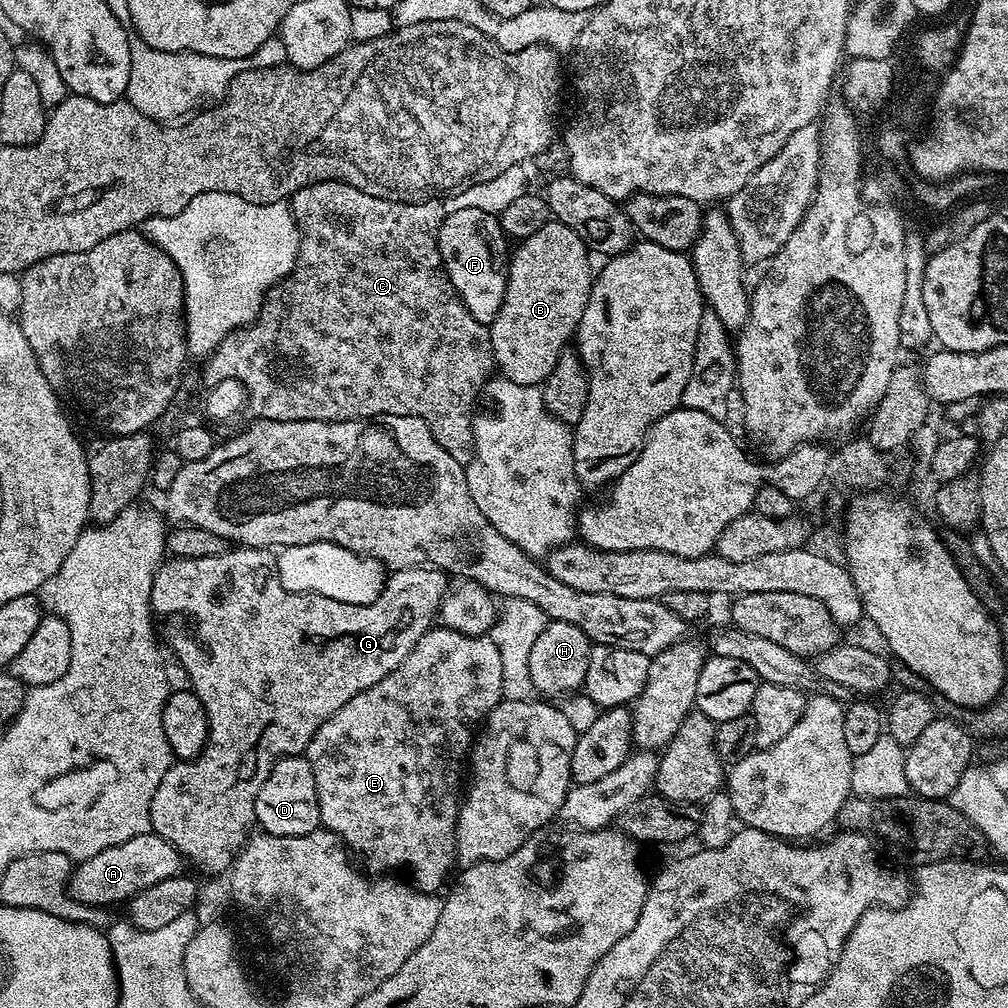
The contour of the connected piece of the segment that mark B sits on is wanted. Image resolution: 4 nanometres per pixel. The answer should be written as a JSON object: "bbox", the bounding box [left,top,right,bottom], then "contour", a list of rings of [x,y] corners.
{"bbox":[488,218,594,386],"contour":[[[555,218],[549,219],[542,230],[530,234],[530,238],[519,241],[515,245],[508,261],[508,281],[506,294],[502,298],[502,306],[490,325],[488,333],[492,343],[492,358],[499,375],[510,382],[521,386],[540,386],[544,379],[554,370],[554,362],[569,347],[576,335],[576,327],[580,325],[582,314],[586,310],[586,302],[590,298],[590,290],[594,279],[593,257],[588,247],[570,230],[570,226],[559,224]]]}

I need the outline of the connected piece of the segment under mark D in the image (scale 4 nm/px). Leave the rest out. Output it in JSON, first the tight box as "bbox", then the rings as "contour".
{"bbox":[255,755,321,836],"contour":[[[307,755],[283,756],[270,770],[270,778],[262,782],[256,799],[255,823],[263,831],[279,836],[310,834],[321,827],[318,810],[318,790],[314,786],[314,770],[310,770]]]}

